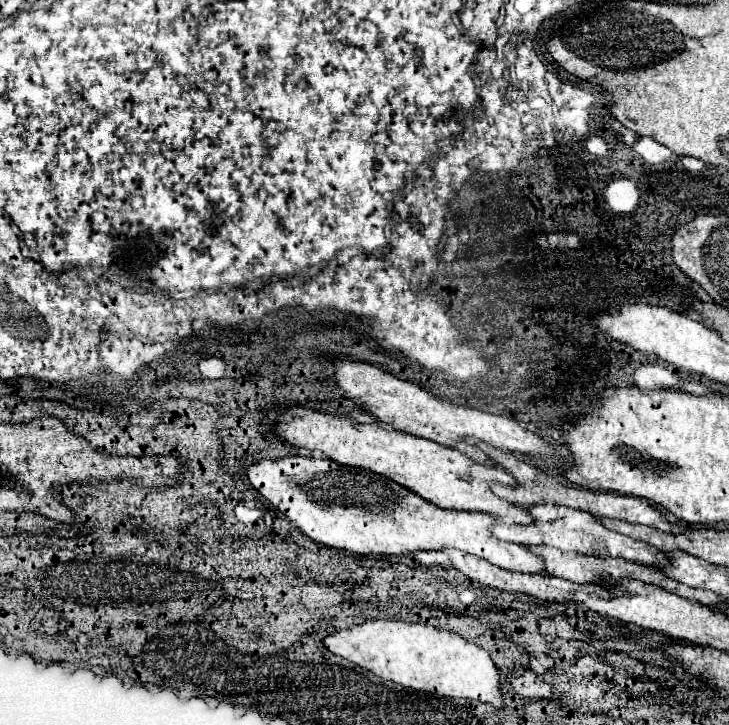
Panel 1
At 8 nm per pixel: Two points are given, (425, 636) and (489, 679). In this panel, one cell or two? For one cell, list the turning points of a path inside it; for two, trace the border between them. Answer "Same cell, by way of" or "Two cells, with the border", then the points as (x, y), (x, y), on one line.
Same cell, by way of (454, 665)

